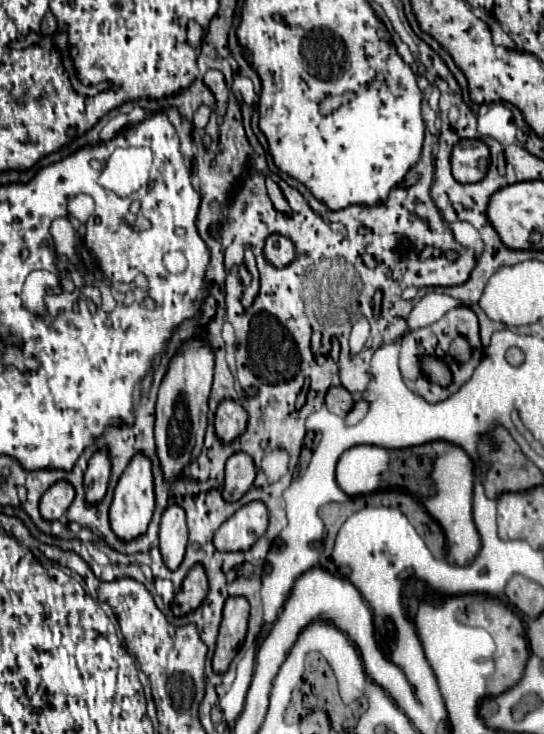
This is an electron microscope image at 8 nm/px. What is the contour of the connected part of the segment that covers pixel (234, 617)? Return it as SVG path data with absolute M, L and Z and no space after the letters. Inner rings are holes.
M243 596L227 598L223 608L223 622L217 636L217 648L213 656L213 670L217 674L223 674L229 668L239 646L243 644L247 632L247 618L249 602Z

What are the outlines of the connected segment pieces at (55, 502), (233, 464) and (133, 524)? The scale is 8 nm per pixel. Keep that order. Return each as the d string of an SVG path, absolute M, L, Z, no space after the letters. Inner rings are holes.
M57 482L53 488L49 488L49 492L45 492L45 496L41 498L41 506L39 512L45 520L59 520L67 508L71 506L75 496L75 490L71 484L67 482Z
M237 452L227 460L225 466L225 484L223 484L223 498L227 502L237 502L255 480L255 464L253 458L245 452Z
M135 456L129 462L129 468L119 478L119 484L115 488L115 498L109 510L109 522L119 540L131 542L147 532L147 524L151 522L151 514L155 508L155 494L153 494L153 476L151 476L151 464L145 456Z

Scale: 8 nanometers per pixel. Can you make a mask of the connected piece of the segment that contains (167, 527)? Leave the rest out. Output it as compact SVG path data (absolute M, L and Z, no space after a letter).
M173 504L163 512L161 528L159 528L159 548L163 562L169 570L179 568L185 556L185 546L187 546L185 512L181 506Z

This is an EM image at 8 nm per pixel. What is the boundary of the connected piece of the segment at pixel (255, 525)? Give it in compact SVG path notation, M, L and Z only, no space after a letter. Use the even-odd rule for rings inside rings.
M249 502L241 506L215 532L213 544L221 552L249 550L267 530L269 512L263 502Z

